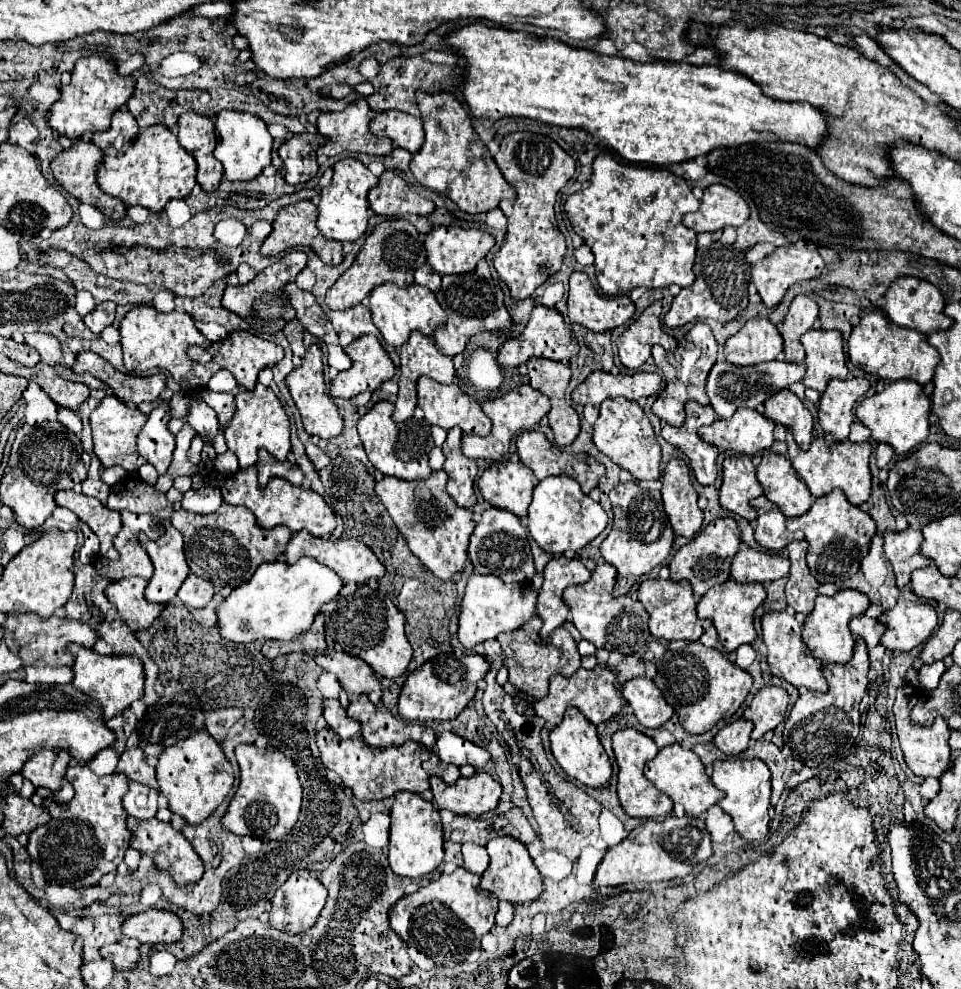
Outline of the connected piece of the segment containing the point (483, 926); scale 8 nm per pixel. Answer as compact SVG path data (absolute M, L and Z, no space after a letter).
M458 867L450 875L430 881L416 893L402 897L390 909L390 927L410 947L426 953L436 965L460 963L474 949L480 949L480 939L494 925L498 899L480 889L480 877Z

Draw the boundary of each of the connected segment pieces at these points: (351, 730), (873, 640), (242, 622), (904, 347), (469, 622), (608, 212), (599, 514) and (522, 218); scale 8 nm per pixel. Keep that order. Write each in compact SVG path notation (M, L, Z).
M326 699L324 701L324 717L326 717L328 725L342 739L350 739L350 737L358 737L360 735L362 725L346 715L346 709L342 709L342 705L338 703L338 699Z
M862 613L862 615L858 615L858 617L854 617L850 621L850 631L856 637L862 637L866 641L868 649L872 649L872 647L876 647L880 643L880 637L882 637L884 629L886 629L886 625L882 625L874 617L868 617L866 613Z
M302 557L294 565L280 561L264 563L248 583L236 587L218 607L220 635L234 643L250 643L256 639L296 639L310 629L322 605L334 601L342 587L342 579L332 569L310 557Z
M882 309L868 311L860 323L852 329L852 335L848 339L848 355L850 361L864 369L870 375L876 375L880 379L898 381L898 379L912 379L920 385L926 385L934 377L934 369L940 361L938 351L928 343L928 337L914 329L902 329L894 325Z
M474 573L468 579L466 595L462 599L460 607L460 619L458 619L458 639L464 647L472 649L478 643L484 643L488 639L496 639L498 633L514 631L526 621L530 621L536 615L536 595L530 587L530 583L502 583L502 579L494 575L478 575Z
M600 153L600 155L594 159L594 173L592 173L592 183L590 183L590 187L588 187L588 189L582 189L582 191L578 191L578 193L574 193L574 195L570 195L568 201L566 201L566 205L564 205L564 211L566 211L566 215L568 215L568 219L570 219L572 227L574 227L574 231L576 231L580 237L584 237L586 245L592 249L592 253L594 253L594 257L596 257L596 261L594 261L594 265L596 265L596 279L598 279L602 291L604 291L606 295L612 295L612 297L614 297L614 295L626 295L626 293L630 293L634 287L660 289L660 287L668 287L668 285L672 285L672 283L678 283L680 287L690 287L690 285L694 283L692 265L694 265L698 241L696 241L696 231L682 225L682 217L684 217L686 213L690 213L690 211L696 211L698 207L700 207L700 203L698 203L698 199L692 195L692 187L688 185L688 181L682 179L682 177L676 177L672 171L668 171L668 169L658 169L658 167L630 167L630 165L618 163L618 161L616 161L612 155L608 155L608 153Z
M546 477L534 487L534 499L528 509L528 531L532 539L548 553L558 555L568 549L582 549L604 531L606 521L608 517L602 505L582 493L578 481L572 477Z
M510 133L502 139L500 151L494 155L504 179L516 189L516 199L500 201L500 209L508 217L506 243L494 255L494 267L500 279L510 287L514 299L530 297L548 277L560 271L566 255L566 239L558 231L554 205L558 191L574 175L574 159L546 135Z

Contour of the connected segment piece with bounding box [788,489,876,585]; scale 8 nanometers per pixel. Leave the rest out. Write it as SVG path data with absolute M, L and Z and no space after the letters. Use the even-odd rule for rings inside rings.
M834 489L826 497L816 499L808 513L788 519L788 529L804 531L806 541L810 543L806 561L812 575L818 577L818 581L822 583L836 583L836 585L854 577L860 571L860 563L870 549L870 539L876 533L872 517L858 505L852 505L846 499L846 495L838 489Z

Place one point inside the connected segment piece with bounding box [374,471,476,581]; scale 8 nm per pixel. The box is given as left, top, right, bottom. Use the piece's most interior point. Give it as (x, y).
(438, 532)

